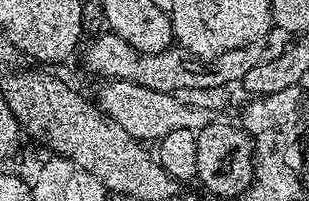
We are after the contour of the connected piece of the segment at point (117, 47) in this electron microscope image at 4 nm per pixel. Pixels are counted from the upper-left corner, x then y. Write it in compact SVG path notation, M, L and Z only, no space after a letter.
M273 27L270 29L266 37L258 42L248 43L242 49L228 51L226 54L220 54L214 60L209 62L207 67L201 60L187 59L182 61L183 50L178 47L171 47L164 50L162 53L141 53L136 47L132 47L124 39L120 39L115 33L102 31L97 34L99 36L90 45L90 67L99 73L102 79L113 79L116 81L131 81L134 84L142 84L144 87L153 89L154 91L177 94L184 89L192 88L216 88L218 86L229 86L230 81L240 83L244 79L244 75L248 75L248 71L255 69L260 63L269 63L271 59L276 59L280 55L284 55L284 51L292 43L292 34L283 29Z

